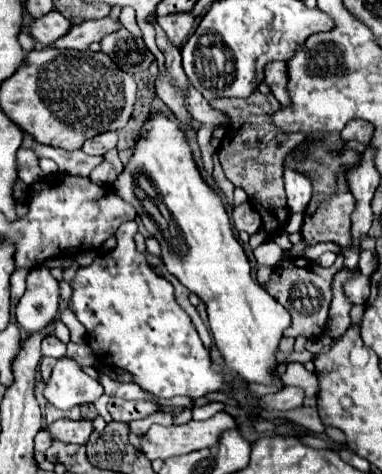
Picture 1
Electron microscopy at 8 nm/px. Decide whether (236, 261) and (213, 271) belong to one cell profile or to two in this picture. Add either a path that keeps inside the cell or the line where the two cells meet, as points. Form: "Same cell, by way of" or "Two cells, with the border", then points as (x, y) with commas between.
Same cell, by way of (225, 263)

